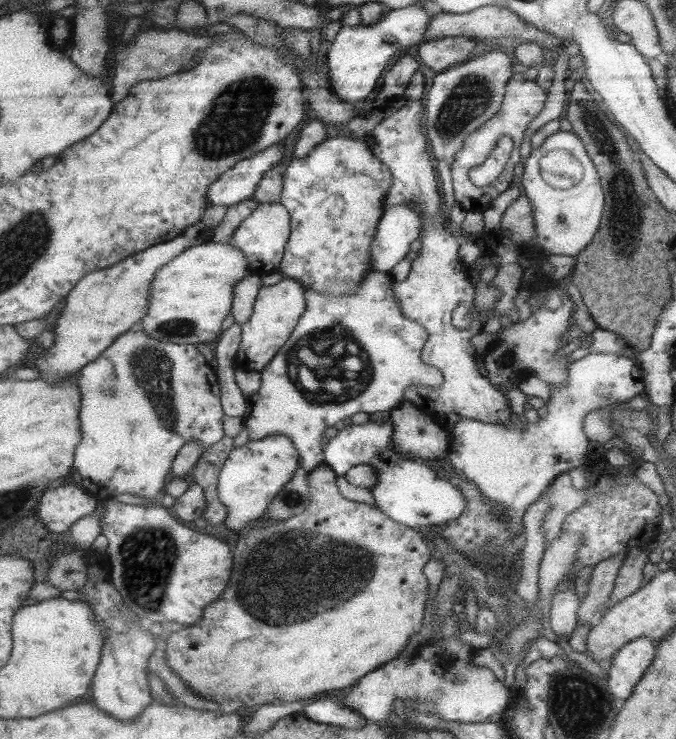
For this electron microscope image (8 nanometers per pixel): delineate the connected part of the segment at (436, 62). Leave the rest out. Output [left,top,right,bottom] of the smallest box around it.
[418,36,476,72]

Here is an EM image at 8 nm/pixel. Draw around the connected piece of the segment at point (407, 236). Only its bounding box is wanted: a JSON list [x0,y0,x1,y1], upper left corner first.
[371,204,420,273]

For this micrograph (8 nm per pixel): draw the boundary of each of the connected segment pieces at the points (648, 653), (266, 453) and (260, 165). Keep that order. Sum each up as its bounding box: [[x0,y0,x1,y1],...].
[[606,637,656,700],[217,434,300,530],[208,143,283,207]]

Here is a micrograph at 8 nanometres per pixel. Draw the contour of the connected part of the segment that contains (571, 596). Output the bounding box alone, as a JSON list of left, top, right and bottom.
[549,588,579,639]

